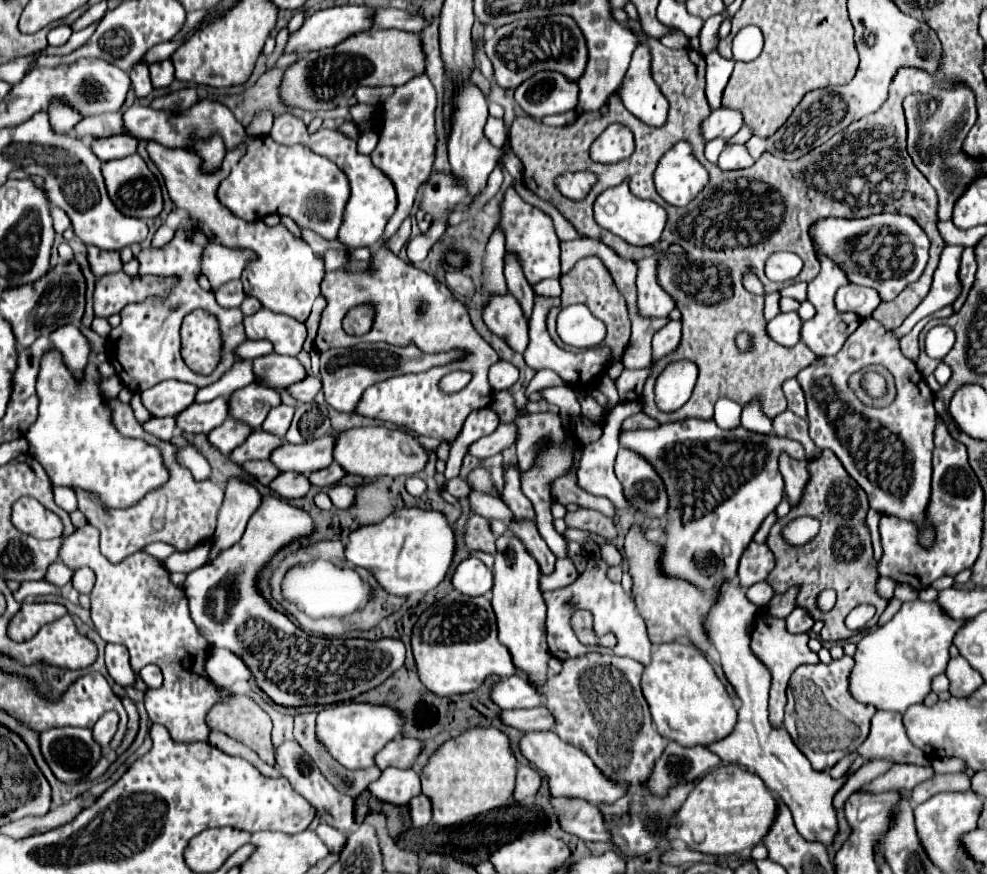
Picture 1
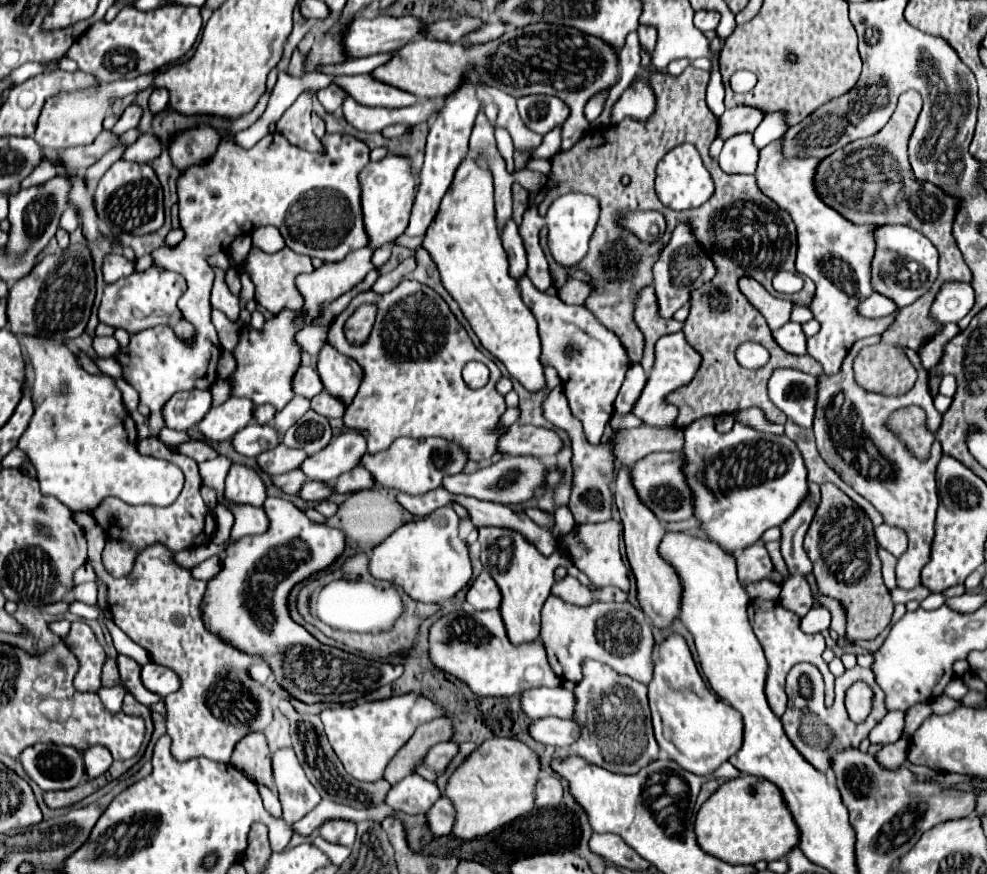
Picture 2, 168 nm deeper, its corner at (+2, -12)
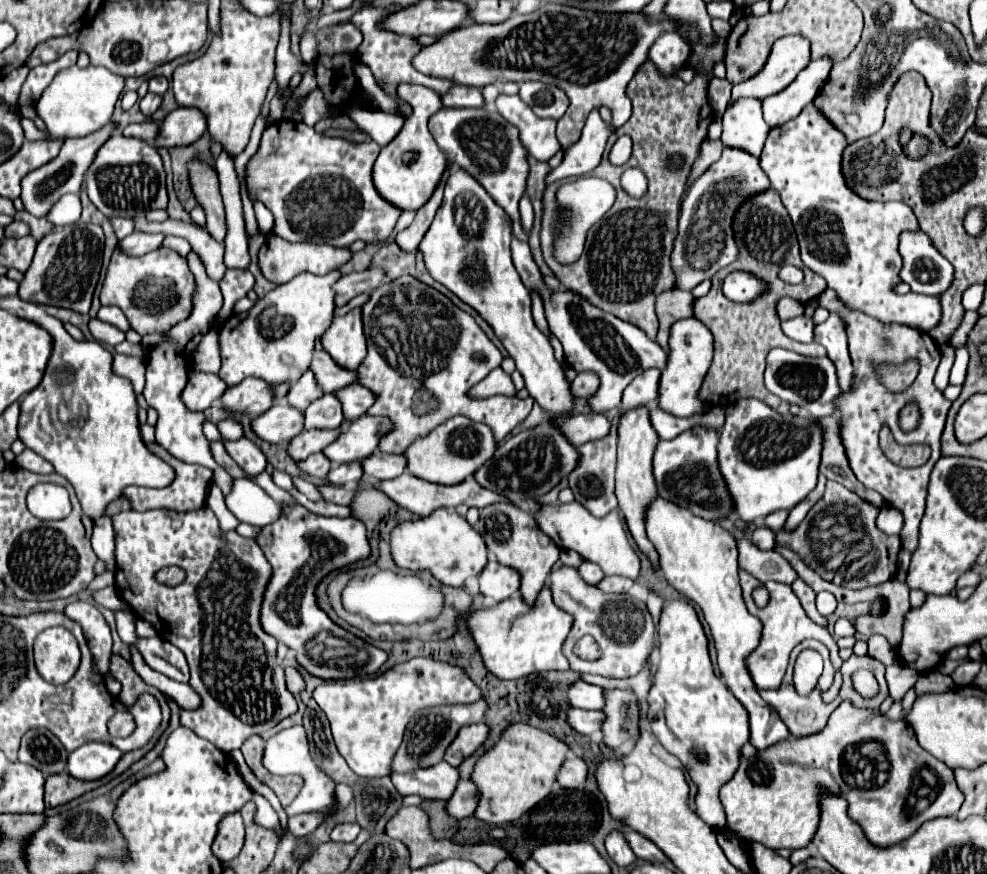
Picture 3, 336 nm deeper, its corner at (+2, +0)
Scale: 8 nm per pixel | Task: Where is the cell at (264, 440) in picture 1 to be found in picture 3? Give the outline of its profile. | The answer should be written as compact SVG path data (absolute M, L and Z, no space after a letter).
M341 428L333 432L321 432L321 430L303 430L301 436L295 436L287 444L287 454L293 460L305 460L309 454L321 452L327 444L331 444L339 436Z

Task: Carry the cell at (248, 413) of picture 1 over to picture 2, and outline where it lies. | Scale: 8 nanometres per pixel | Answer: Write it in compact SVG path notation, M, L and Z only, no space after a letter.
M265 404L265 406L257 406L257 408L255 408L255 418L257 418L259 424L267 424L267 422L273 420L275 412L277 412L277 410L275 410L273 406L269 406L269 404Z

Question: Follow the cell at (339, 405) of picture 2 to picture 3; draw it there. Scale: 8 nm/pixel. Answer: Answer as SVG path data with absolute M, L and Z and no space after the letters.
M347 384L345 388L337 390L335 396L343 406L345 418L349 418L349 420L357 420L373 404L373 394L361 384Z

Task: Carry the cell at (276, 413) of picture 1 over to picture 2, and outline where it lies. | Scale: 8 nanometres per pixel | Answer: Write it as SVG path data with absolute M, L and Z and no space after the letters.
M295 396L283 410L279 410L275 414L275 420L273 420L273 426L277 428L277 432L283 436L287 432L287 428L291 428L307 410L309 410L309 404L311 400L305 398L305 396Z

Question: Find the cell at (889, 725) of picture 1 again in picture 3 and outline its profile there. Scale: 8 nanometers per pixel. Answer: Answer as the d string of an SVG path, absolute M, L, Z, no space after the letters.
M891 664L887 668L887 684L889 684L889 696L893 702L903 700L903 696L915 686L919 674L911 668L903 668L901 664Z

